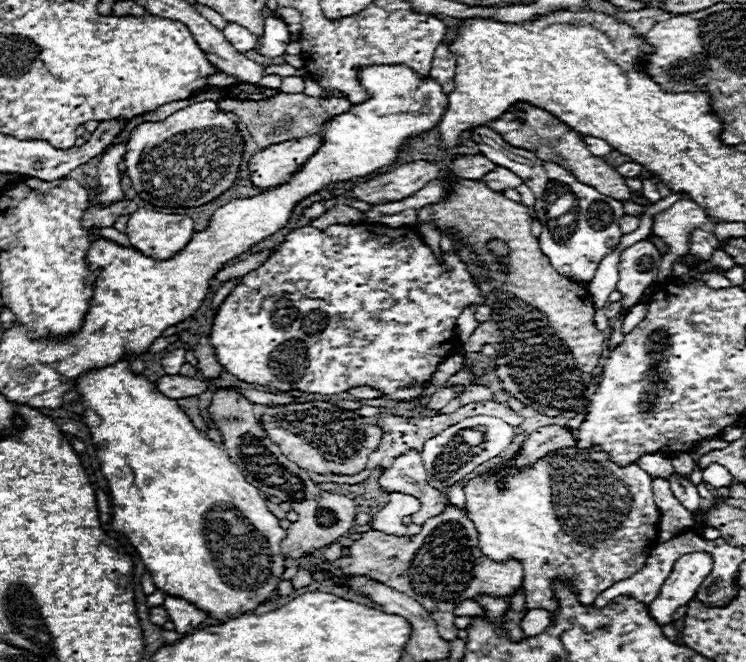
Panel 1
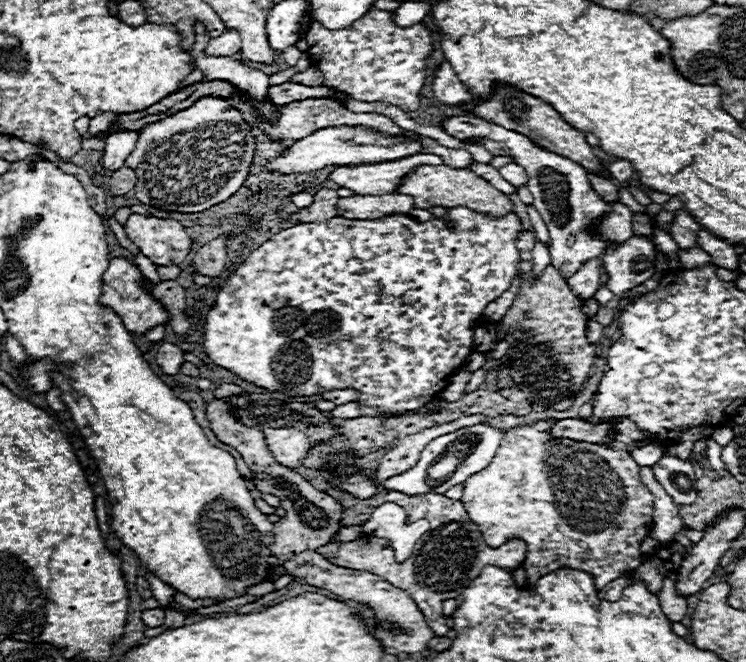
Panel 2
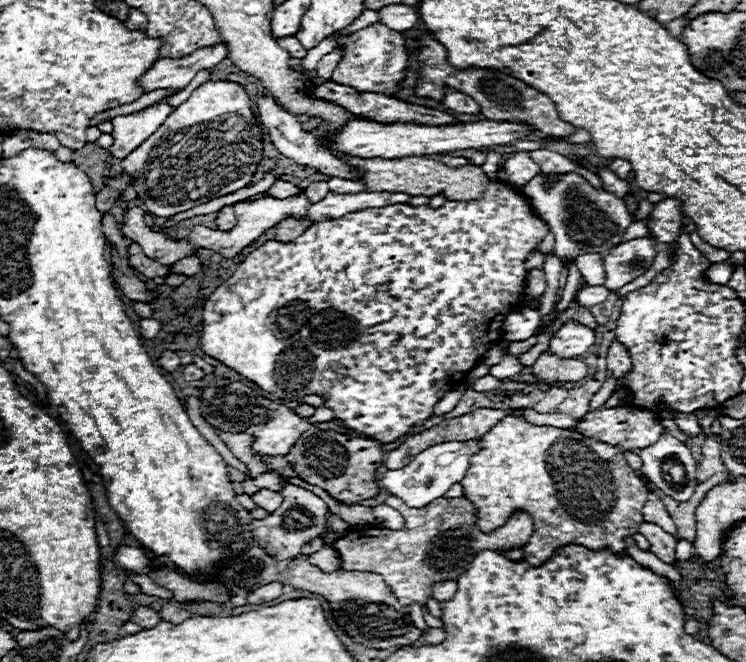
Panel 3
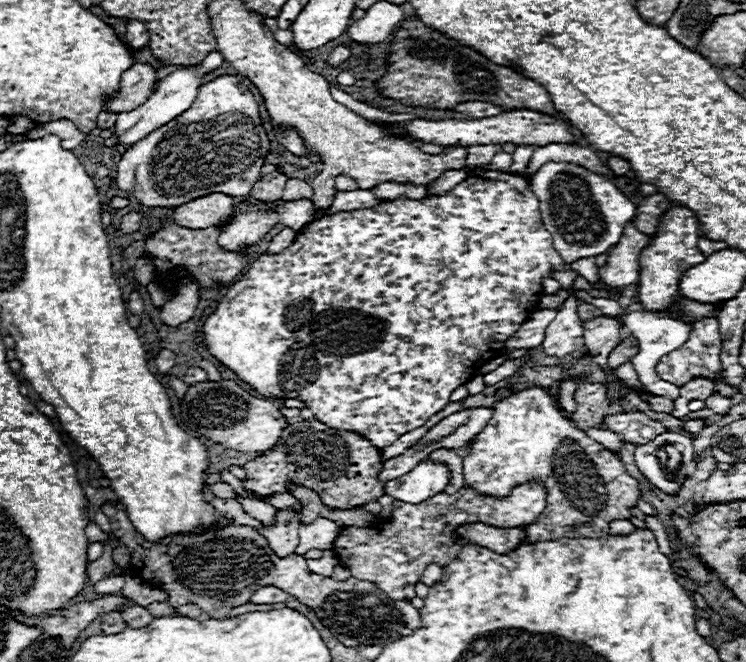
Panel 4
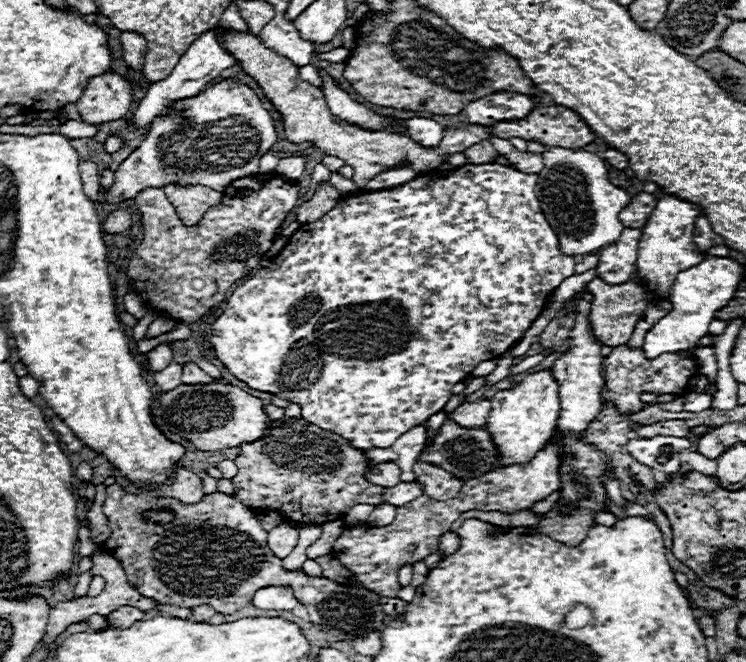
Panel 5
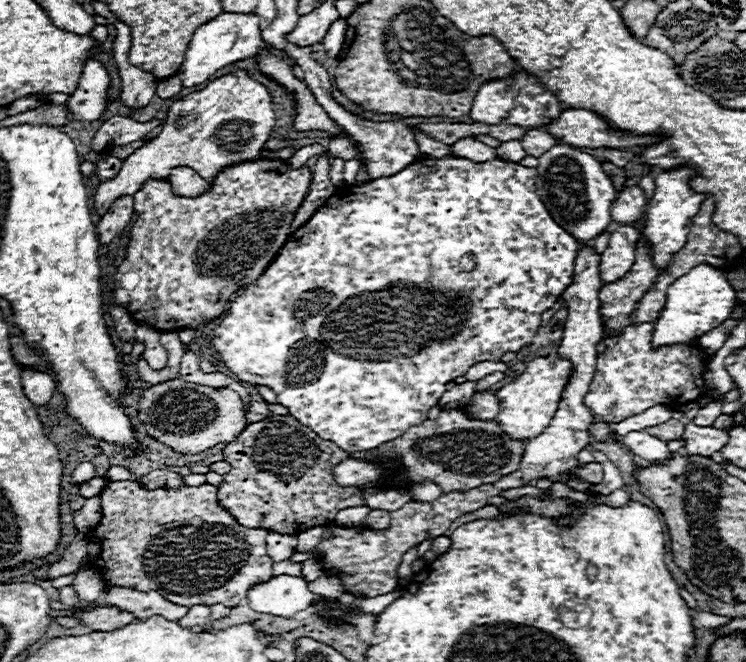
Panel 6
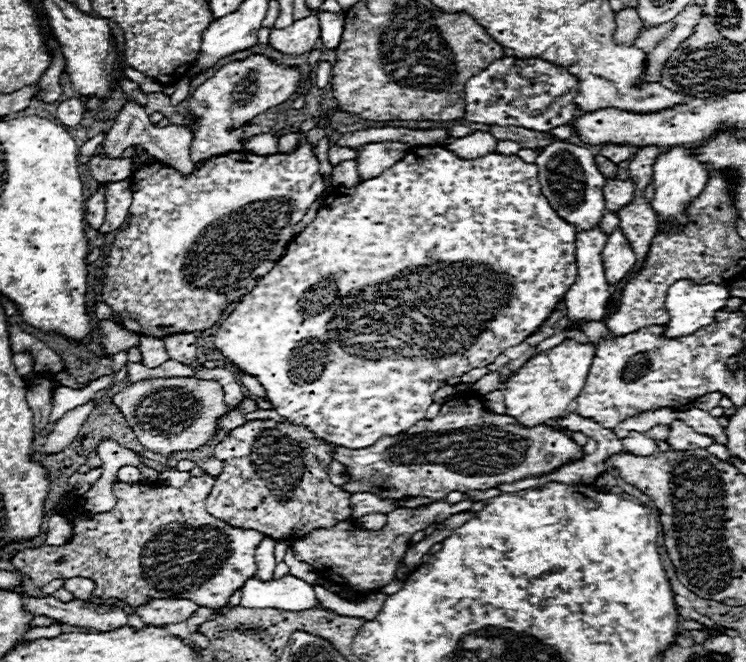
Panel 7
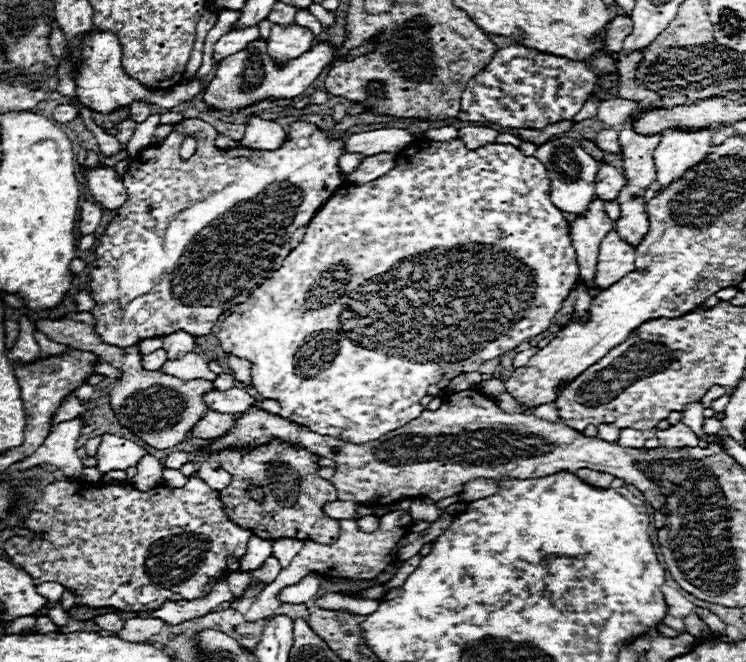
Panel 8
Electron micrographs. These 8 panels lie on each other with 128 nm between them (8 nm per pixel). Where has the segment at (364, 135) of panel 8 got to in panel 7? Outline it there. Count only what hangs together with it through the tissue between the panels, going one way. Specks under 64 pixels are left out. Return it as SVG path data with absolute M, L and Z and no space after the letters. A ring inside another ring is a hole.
M342 146L328 148L328 160L332 166L338 166L340 162L346 162L346 160L354 160L356 154L358 154L358 150L350 150L350 148L342 148Z

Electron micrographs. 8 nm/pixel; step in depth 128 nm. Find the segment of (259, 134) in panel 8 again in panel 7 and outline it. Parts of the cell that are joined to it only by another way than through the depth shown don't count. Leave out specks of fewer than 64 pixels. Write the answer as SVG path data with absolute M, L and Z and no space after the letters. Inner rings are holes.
M260 134L260 136L250 138L246 142L246 150L252 154L276 154L278 152L276 140L270 134Z

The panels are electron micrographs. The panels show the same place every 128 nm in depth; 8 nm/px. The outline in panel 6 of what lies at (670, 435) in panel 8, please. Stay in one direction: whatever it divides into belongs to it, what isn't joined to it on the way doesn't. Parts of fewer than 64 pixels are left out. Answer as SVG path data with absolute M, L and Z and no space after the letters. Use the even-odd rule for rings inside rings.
M688 424L684 430L686 450L696 456L712 456L728 442L728 430L716 430L716 428L702 428L696 424Z

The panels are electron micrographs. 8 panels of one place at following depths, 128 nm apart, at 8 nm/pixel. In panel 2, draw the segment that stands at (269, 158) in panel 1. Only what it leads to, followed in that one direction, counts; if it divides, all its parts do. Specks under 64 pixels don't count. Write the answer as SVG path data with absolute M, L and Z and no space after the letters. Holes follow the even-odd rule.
M340 126L340 128L322 128L312 136L292 142L278 158L266 162L266 172L278 174L306 174L314 170L322 170L326 166L348 166L348 164L370 164L384 160L398 160L404 156L412 156L412 152L420 152L418 142L408 142L396 136L384 136L376 130L364 126Z

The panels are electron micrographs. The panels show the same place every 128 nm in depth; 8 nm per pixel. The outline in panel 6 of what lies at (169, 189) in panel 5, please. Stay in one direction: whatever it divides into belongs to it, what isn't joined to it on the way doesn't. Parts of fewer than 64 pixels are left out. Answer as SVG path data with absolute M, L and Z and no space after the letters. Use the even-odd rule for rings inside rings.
M174 168L170 172L170 184L172 184L172 194L174 196L184 196L184 198L196 198L208 192L208 182L200 178L192 168Z

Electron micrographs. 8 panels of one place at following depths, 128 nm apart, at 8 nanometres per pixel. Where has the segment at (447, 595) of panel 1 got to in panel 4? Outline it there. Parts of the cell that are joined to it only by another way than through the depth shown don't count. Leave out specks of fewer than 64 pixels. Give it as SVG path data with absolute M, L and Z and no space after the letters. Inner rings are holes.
M522 484L504 500L480 496L466 486L456 494L432 496L432 500L424 500L424 504L404 504L394 500L392 516L376 528L342 528L334 540L334 552L354 578L378 584L378 588L392 600L404 600L404 586L416 586L428 564L444 568L466 546L466 542L460 542L456 536L458 526L480 522L494 528L524 528L536 522L544 504L546 492L540 484Z

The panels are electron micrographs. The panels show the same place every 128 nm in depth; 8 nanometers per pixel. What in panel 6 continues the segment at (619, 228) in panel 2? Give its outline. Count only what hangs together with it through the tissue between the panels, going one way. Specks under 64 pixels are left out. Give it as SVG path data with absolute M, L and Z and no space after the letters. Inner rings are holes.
M564 144L552 146L538 160L536 192L548 208L552 220L560 224L560 228L564 228L568 234L572 234L580 246L586 246L590 240L606 232L606 228L612 224L610 208L616 202L618 192L602 170L602 164L594 156Z

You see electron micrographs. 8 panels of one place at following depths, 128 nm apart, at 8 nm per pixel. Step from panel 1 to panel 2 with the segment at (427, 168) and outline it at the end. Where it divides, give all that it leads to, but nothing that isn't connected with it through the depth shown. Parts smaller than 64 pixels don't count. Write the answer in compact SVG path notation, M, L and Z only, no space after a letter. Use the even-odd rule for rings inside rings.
M414 154L394 162L380 162L370 166L340 166L330 174L330 180L342 188L352 190L358 196L382 196L396 192L402 180L418 166L442 164L440 156L434 154Z

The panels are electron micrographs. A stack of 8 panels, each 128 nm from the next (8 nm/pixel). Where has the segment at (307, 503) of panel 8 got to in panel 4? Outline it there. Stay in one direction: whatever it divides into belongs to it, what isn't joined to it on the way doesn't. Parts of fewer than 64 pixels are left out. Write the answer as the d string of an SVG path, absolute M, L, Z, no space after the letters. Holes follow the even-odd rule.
M318 420L290 424L280 444L272 452L264 452L262 458L250 460L244 470L244 486L256 494L284 492L284 484L290 478L294 484L314 488L324 504L340 510L364 506L384 496L384 484L378 480L382 470L380 450L360 434L328 428Z

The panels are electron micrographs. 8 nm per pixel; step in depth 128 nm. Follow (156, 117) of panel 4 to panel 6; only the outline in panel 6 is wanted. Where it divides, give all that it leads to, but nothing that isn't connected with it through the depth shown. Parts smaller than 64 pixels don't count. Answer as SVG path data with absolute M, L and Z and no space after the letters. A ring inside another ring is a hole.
M222 12L220 16L216 16L214 20L210 20L208 24L202 24L196 32L192 42L188 44L186 56L184 56L184 64L180 68L180 72L176 74L182 80L184 88L192 88L198 86L202 82L206 82L216 70L244 60L244 58L252 58L258 54L258 50L264 48L272 54L278 54L280 58L284 58L288 62L288 58L278 52L268 48L262 40L260 40L260 28L258 28L258 16L256 14L236 14L236 12Z

